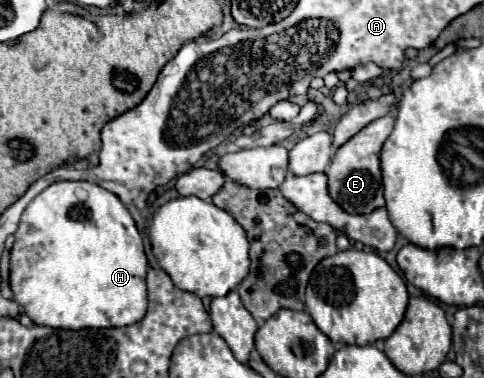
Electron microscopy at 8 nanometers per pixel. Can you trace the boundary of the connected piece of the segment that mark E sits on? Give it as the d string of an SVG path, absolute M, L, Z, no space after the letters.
M384 115L370 125L366 125L360 133L356 133L348 143L336 149L330 169L328 169L328 187L332 199L342 205L348 213L372 213L378 207L384 207L382 195L382 175L380 175L380 151L388 135L394 127L394 117Z

